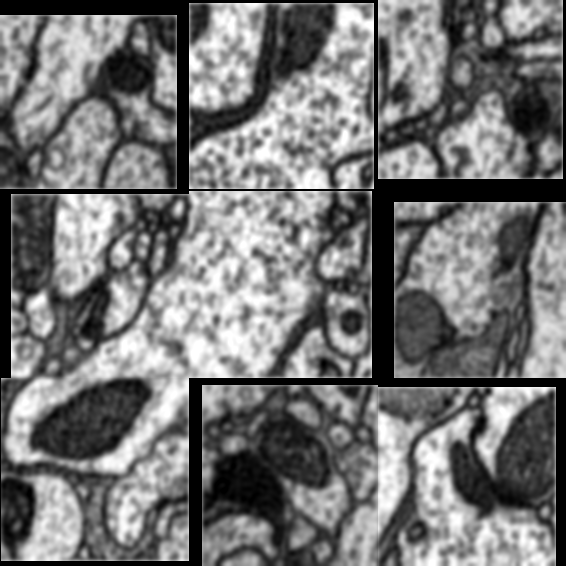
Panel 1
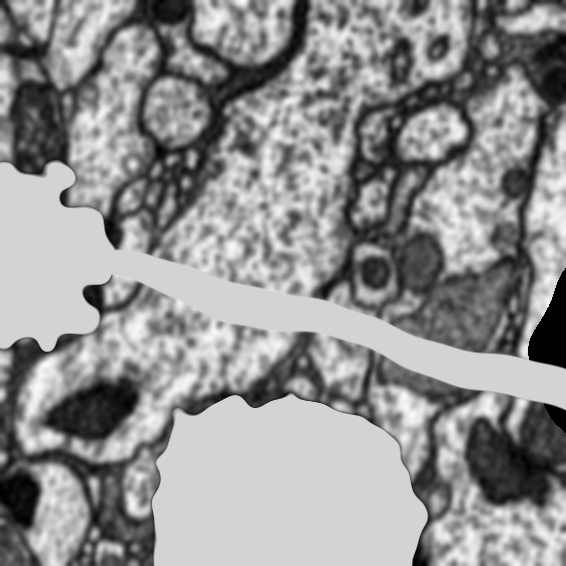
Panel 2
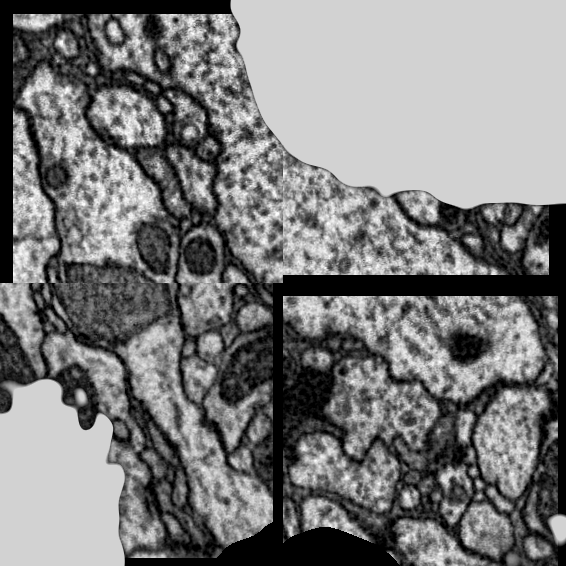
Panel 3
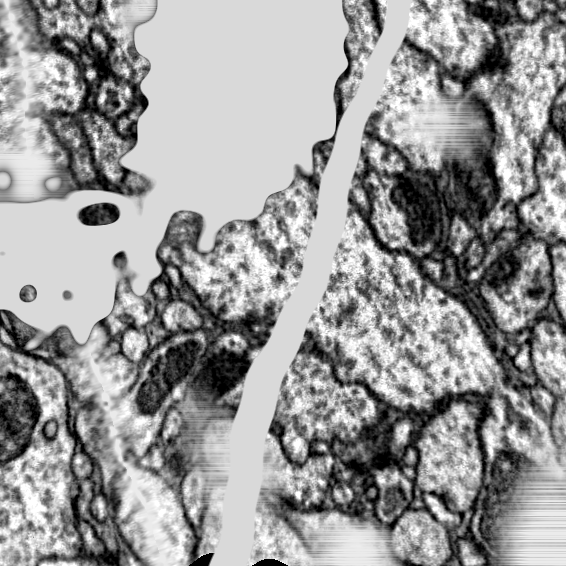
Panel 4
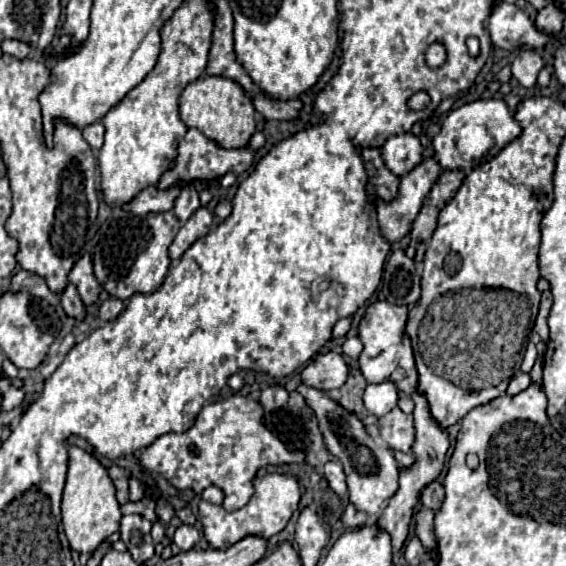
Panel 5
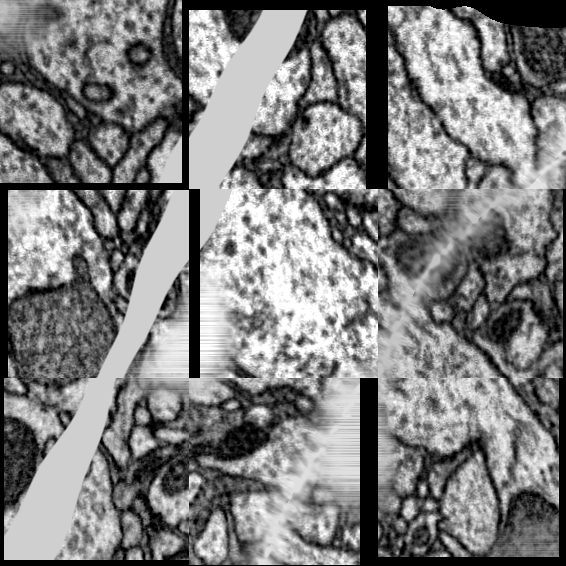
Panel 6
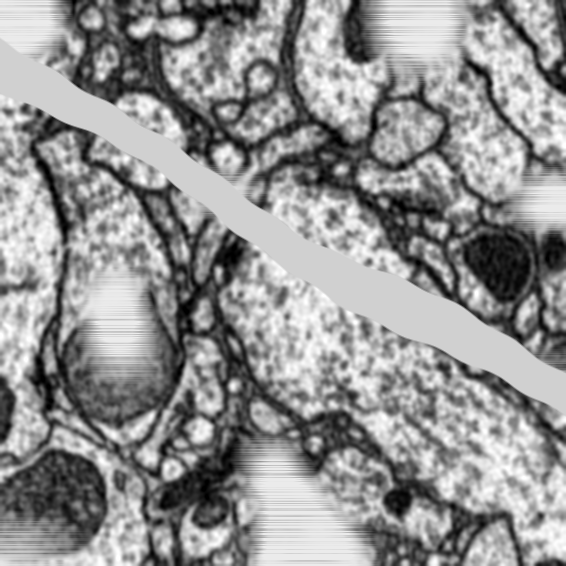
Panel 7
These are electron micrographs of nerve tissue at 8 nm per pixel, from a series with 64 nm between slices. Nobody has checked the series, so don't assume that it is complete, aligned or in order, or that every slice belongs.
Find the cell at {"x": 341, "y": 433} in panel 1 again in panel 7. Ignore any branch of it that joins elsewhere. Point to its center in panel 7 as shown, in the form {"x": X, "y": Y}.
{"x": 200, "y": 430}

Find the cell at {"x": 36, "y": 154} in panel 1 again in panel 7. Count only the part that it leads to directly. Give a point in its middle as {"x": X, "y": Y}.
{"x": 537, "y": 168}

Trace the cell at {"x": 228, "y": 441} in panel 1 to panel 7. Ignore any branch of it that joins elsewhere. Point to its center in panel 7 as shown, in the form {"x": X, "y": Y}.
{"x": 314, "y": 444}

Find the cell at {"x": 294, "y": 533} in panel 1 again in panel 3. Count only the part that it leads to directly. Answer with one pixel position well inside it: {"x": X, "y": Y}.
{"x": 260, "y": 429}

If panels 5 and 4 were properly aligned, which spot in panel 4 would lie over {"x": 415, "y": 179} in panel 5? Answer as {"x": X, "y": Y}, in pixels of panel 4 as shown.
{"x": 100, "y": 122}

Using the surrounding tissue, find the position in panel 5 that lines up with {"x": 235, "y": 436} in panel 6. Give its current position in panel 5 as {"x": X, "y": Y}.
{"x": 293, "y": 421}

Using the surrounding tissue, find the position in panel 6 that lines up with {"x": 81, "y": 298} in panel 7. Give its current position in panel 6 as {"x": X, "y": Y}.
{"x": 18, "y": 270}

